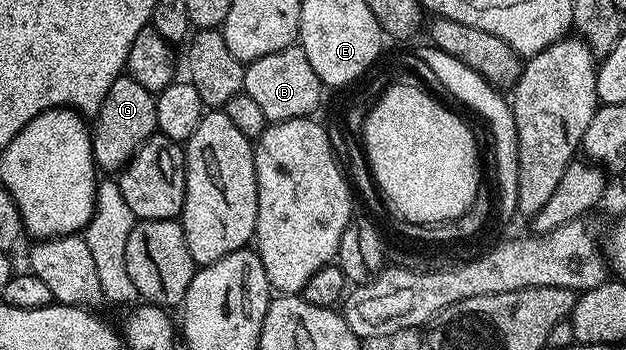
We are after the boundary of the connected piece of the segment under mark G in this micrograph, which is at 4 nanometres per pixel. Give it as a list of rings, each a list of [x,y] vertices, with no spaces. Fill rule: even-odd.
[[[124,73],[113,81],[99,114],[94,116],[91,132],[91,148],[96,168],[103,173],[118,173],[126,167],[135,150],[157,131],[157,105],[155,95],[145,85]]]

